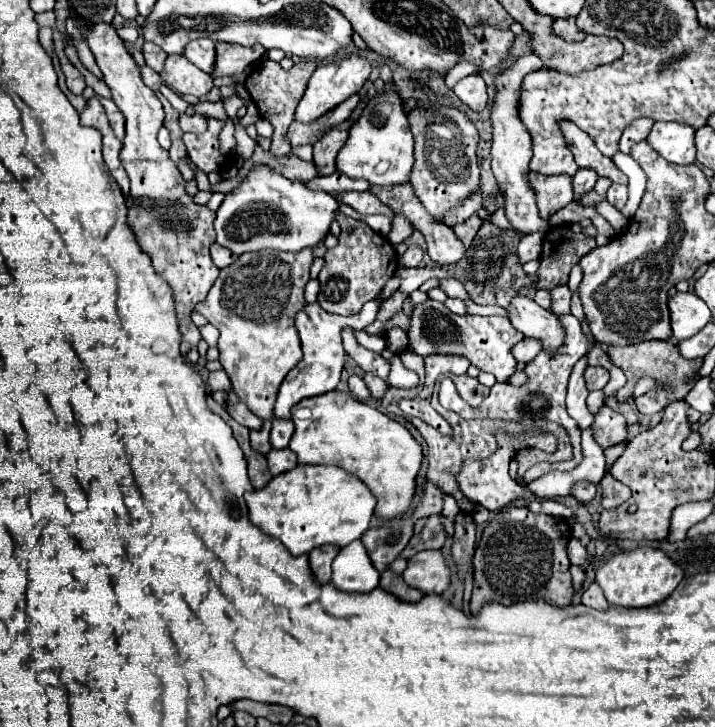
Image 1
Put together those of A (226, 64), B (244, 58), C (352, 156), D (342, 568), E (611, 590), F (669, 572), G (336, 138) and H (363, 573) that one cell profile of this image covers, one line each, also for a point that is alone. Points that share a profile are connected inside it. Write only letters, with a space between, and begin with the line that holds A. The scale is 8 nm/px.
A B
C
D H
E F
G

